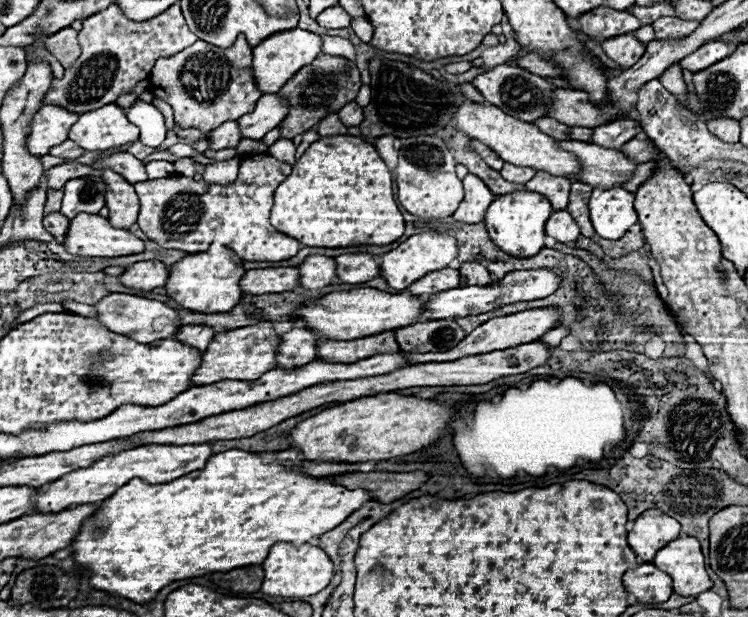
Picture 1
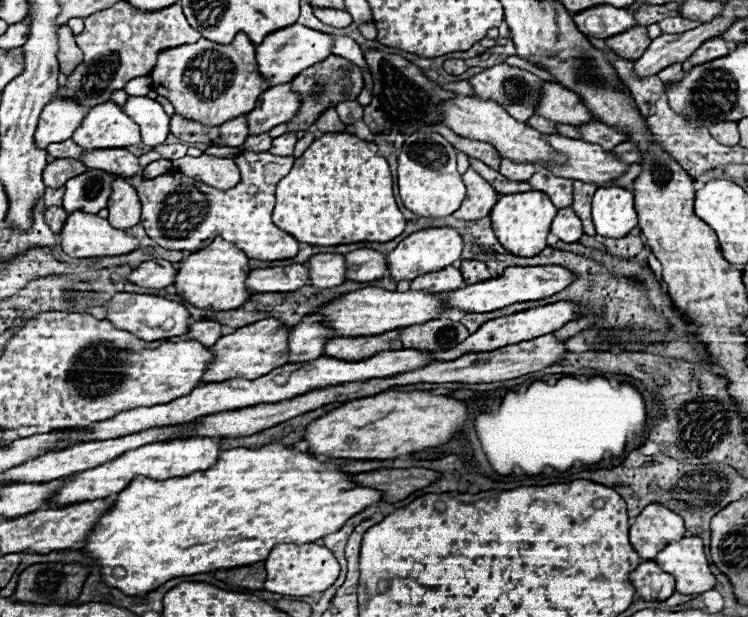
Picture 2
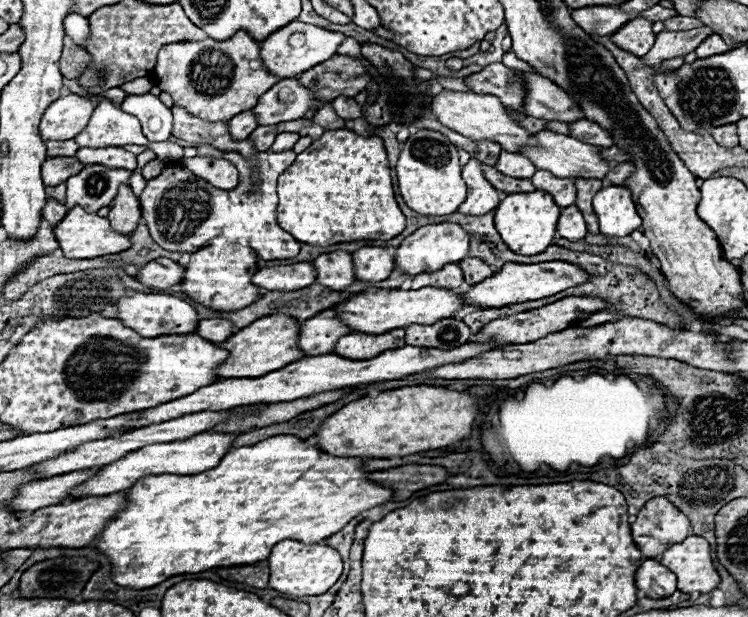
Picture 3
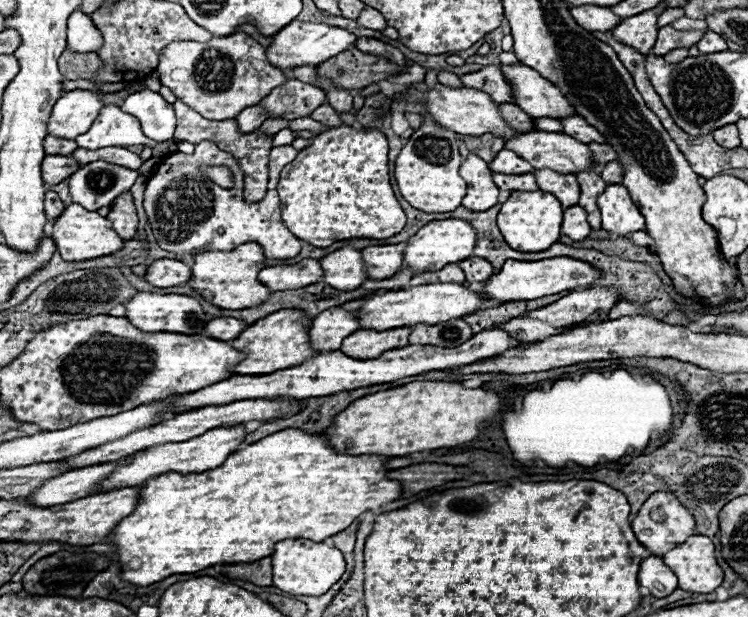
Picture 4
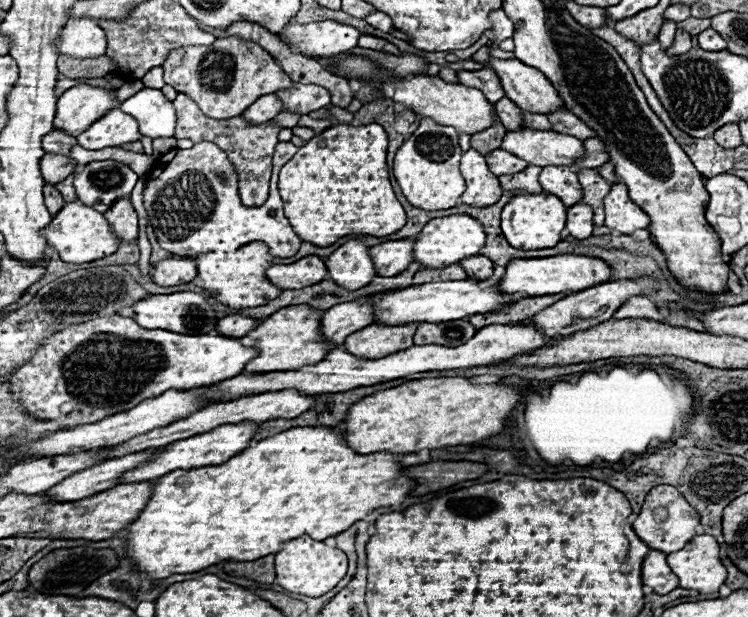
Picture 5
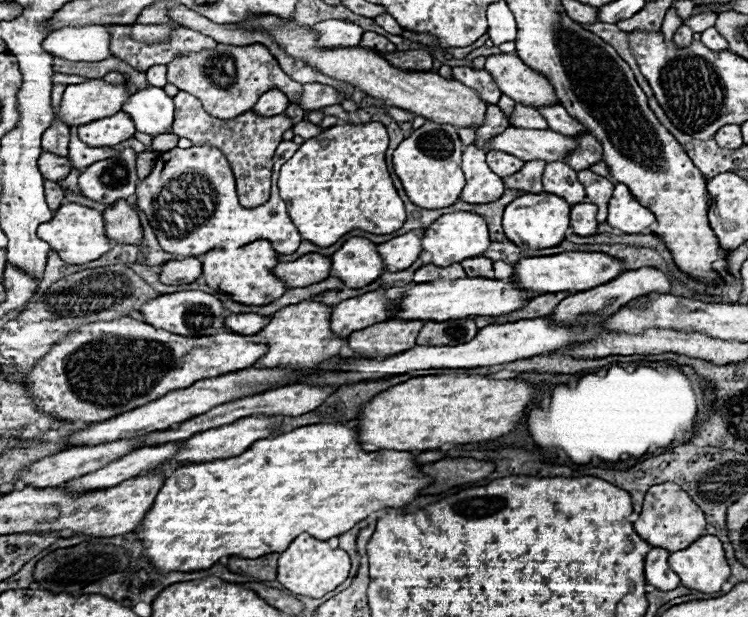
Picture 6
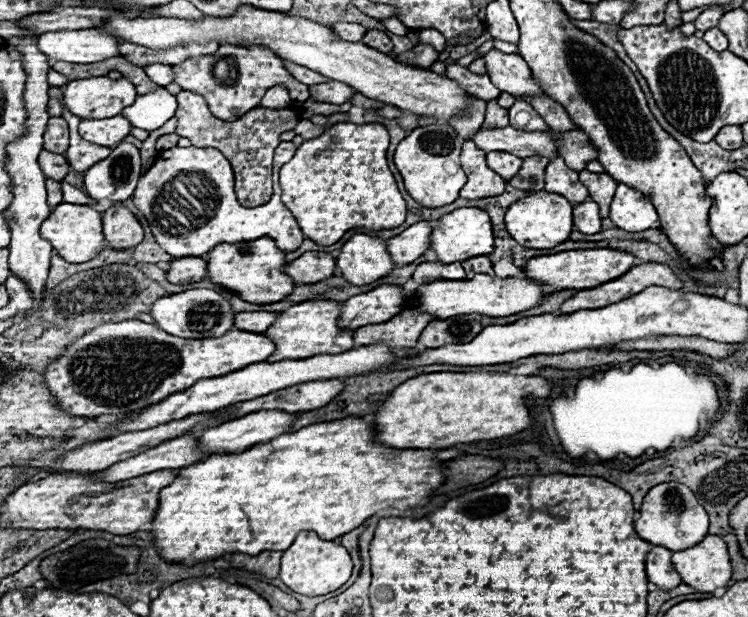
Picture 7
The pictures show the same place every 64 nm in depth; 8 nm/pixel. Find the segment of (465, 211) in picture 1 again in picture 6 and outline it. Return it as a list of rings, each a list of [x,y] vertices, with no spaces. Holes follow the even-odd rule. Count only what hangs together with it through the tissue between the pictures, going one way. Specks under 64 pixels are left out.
[[[466,146],[462,154],[462,170],[466,174],[466,186],[460,194],[460,200],[472,204],[492,202],[502,196],[504,182],[486,166],[486,152],[478,146]]]

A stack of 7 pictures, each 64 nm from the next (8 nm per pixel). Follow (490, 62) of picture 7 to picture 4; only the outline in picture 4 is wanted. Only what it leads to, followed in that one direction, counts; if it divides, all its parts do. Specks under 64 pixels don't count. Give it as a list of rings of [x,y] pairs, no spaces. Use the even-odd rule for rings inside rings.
[[[500,64],[500,70],[512,88],[514,102],[532,118],[564,118],[576,114],[568,100],[564,100],[564,94],[536,70],[524,64]]]

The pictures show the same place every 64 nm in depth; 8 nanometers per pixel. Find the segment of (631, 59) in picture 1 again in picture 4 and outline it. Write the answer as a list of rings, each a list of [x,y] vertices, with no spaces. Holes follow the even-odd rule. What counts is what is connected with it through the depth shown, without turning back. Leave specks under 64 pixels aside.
[[[660,2],[656,8],[646,10],[642,14],[636,14],[632,18],[624,18],[614,30],[612,34],[616,36],[616,40],[620,40],[622,44],[628,44],[632,48],[636,48],[638,52],[646,54],[654,42],[656,42],[656,34],[658,34],[658,16],[660,12],[666,8],[664,2]]]

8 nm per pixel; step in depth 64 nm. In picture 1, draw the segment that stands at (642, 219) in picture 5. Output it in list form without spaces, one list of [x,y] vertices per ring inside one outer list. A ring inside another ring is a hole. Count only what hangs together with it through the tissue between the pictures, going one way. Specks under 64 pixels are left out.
[[[622,186],[610,190],[594,188],[588,208],[596,234],[606,240],[622,238],[630,226],[638,222],[634,210],[634,194]]]

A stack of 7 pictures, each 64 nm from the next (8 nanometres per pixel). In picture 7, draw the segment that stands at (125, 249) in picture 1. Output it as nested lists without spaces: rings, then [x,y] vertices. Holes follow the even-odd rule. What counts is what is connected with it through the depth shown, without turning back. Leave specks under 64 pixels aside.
[[[62,202],[58,204],[50,216],[44,220],[40,234],[52,242],[54,250],[68,262],[72,264],[80,264],[80,262],[88,262],[92,260],[92,256],[96,256],[96,252],[100,252],[104,248],[104,236],[102,236],[102,218],[100,212],[96,212],[92,206],[82,206],[82,204],[68,204]]]

